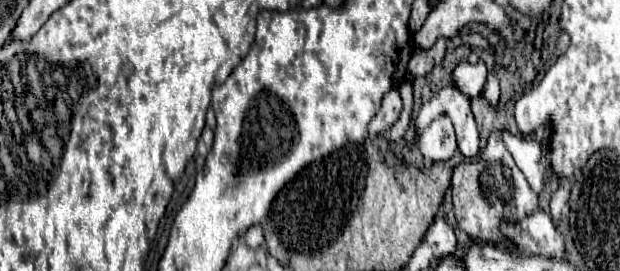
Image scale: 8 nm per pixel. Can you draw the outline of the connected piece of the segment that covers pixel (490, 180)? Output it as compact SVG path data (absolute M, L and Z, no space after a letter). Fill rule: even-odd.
M498 130L490 134L488 148L492 148L492 156L484 156L484 152L480 152L478 154L480 160L462 162L454 168L452 198L454 198L456 220L458 220L460 230L464 230L472 240L486 240L486 242L502 240L506 246L512 248L512 244L508 244L508 240L504 240L504 236L496 232L496 220L500 220L500 216L518 216L518 214L519 219L522 219L534 213L539 208L538 196L516 166L510 152L506 150ZM510 182L513 182L513 188L508 188L512 186ZM512 202L514 202L513 206Z

